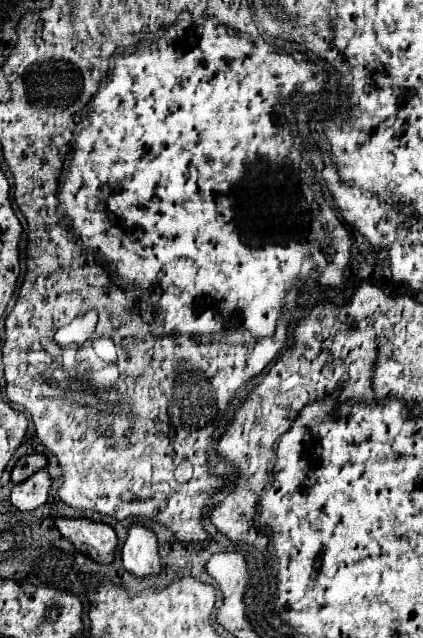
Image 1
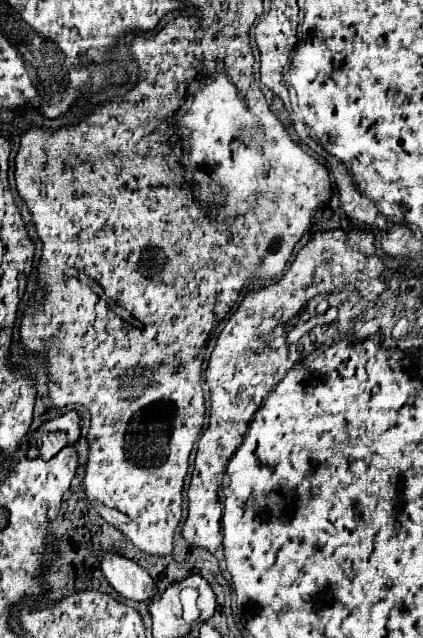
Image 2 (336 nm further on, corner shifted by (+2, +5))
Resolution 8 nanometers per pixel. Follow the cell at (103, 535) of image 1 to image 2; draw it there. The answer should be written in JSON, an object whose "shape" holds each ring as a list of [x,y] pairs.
{"shape":[[[102,552],[100,570],[112,588],[128,600],[144,602],[156,594],[156,586],[150,574],[122,554]]]}

